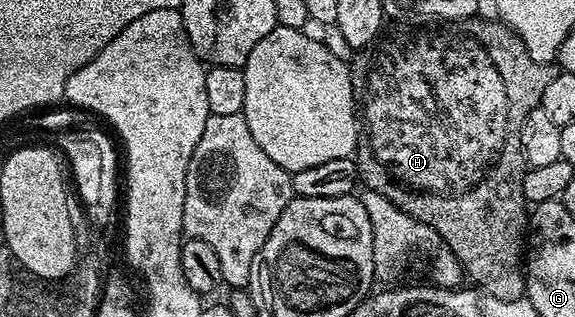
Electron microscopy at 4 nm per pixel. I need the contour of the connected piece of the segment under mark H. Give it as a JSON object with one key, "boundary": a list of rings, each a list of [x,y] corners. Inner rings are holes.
{"boundary":[[[470,17],[449,21],[439,39],[432,39],[425,30],[417,29],[413,31],[414,35],[393,35],[390,39],[382,38],[354,54],[351,60],[353,93],[359,100],[359,138],[355,162],[360,182],[365,183],[364,186],[368,190],[387,197],[387,201],[403,209],[403,213],[423,221],[423,225],[431,225],[431,229],[439,233],[442,243],[461,262],[462,272],[468,278],[470,275],[478,283],[476,284],[478,288],[485,287],[484,294],[488,298],[515,301],[525,295],[523,252],[527,230],[527,204],[523,197],[523,177],[527,164],[519,145],[519,133],[523,129],[523,121],[527,121],[527,113],[531,113],[541,105],[544,90],[551,83],[555,71],[552,66],[531,61],[531,53],[527,53],[521,38],[507,24],[496,18],[493,18],[494,20],[481,18]]]}

